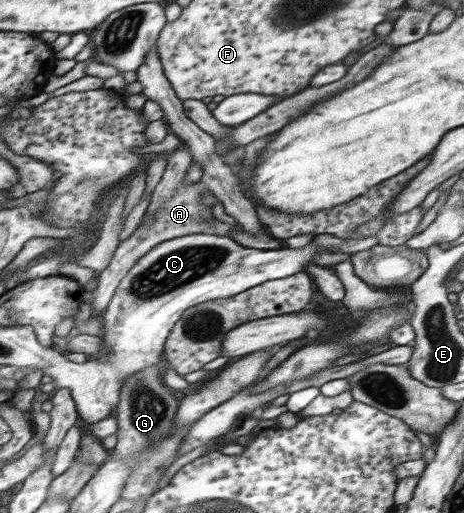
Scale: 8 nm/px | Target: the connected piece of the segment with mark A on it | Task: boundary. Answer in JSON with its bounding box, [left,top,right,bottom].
[82,145,284,318]

